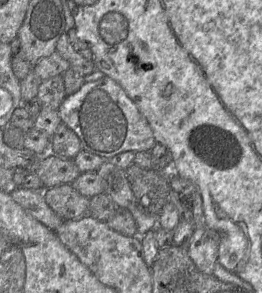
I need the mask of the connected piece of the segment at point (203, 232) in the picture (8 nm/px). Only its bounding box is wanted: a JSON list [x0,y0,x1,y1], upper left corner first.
[187,223,220,273]

